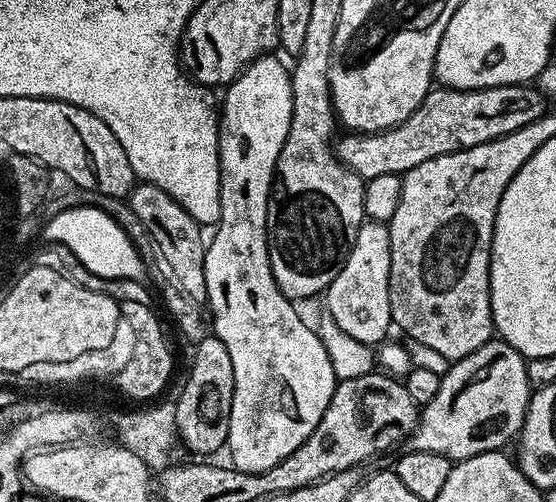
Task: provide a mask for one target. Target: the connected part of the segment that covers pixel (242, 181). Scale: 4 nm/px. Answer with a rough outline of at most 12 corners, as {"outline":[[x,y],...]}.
{"outline":[[290,70],[220,98],[213,337],[232,356],[234,469],[292,456],[334,395],[317,329],[272,276],[268,204]]}

